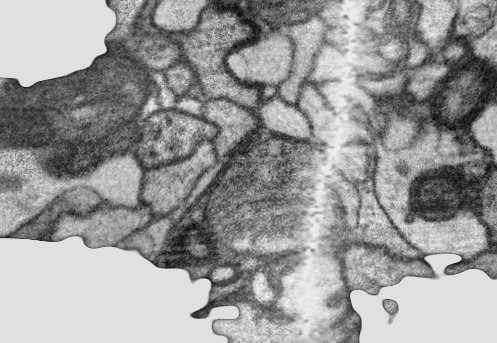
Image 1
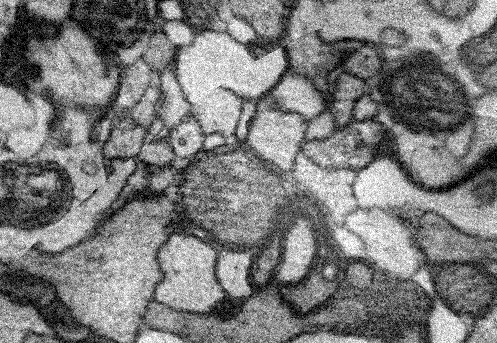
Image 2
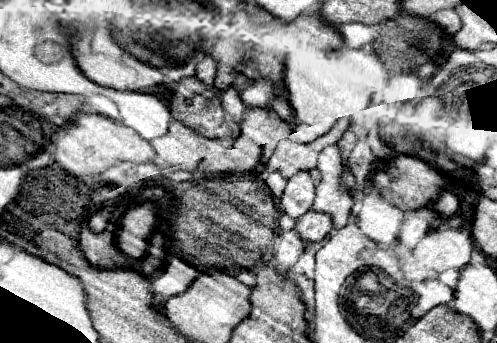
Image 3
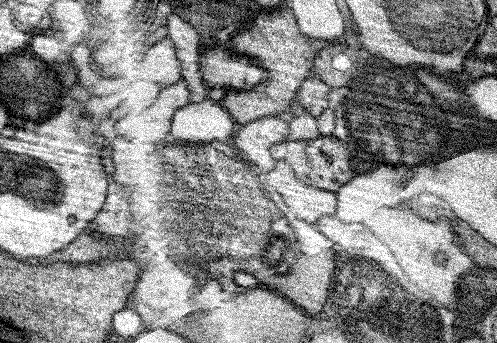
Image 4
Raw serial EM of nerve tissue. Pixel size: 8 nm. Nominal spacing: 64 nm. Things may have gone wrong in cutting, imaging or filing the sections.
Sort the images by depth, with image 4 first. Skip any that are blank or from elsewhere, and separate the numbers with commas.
4, 1, 3, 2

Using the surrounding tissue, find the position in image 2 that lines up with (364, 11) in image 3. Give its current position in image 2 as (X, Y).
(248, 7)

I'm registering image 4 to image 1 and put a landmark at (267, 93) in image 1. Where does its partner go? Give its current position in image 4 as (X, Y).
(219, 101)

